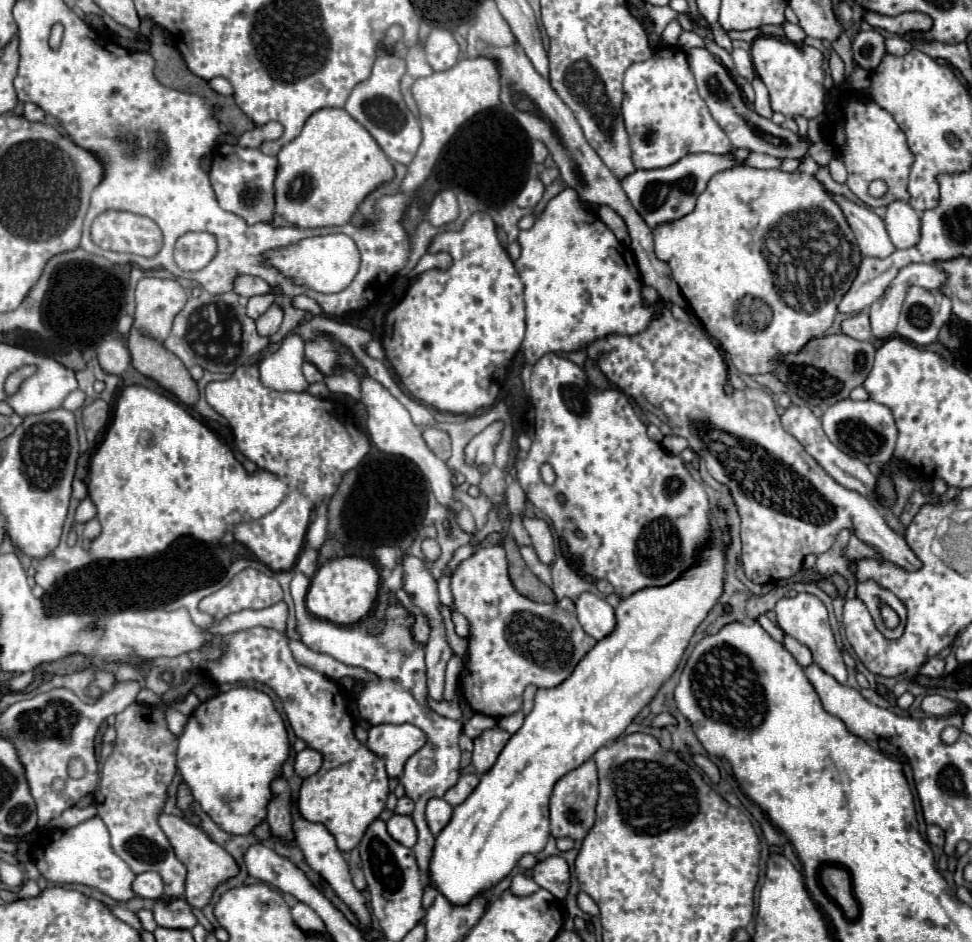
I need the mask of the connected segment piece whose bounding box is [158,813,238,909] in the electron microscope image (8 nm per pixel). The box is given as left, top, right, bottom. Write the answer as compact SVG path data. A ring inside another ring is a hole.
M162 813L158 817L158 825L162 827L162 831L166 833L176 857L186 865L188 875L186 875L186 891L184 891L184 899L192 905L192 907L206 907L212 891L226 879L234 877L238 873L238 865L232 859L232 855L228 855L228 851L224 851L220 845L216 845L214 841L210 841L210 837L196 825L188 823L186 819L178 817L178 815L166 815Z

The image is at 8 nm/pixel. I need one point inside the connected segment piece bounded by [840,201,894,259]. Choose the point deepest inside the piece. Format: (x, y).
(869, 229)

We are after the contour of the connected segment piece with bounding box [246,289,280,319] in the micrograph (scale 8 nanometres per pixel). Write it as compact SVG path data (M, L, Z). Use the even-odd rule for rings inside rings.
M276 289L276 293L272 293L272 295L260 295L260 297L250 299L248 305L246 305L246 315L248 315L250 319L258 319L262 313L268 311L268 307L274 303L274 299L280 299L280 291L278 291L278 289Z

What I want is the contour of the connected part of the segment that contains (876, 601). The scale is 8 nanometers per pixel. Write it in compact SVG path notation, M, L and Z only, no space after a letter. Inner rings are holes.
M868 581L868 583L858 583L856 595L866 603L866 607L868 607L868 611L872 613L874 623L876 623L878 631L882 631L882 635L886 635L888 639L898 639L898 637L902 635L904 623L906 623L906 607L902 605L902 601L900 601L894 593L890 593L890 591L882 589L882 587L878 587L874 581ZM882 603L888 605L888 607L892 607L892 609L900 615L900 625L898 625L896 629L888 629L888 627L884 625L882 615L880 615L880 605L882 605Z

